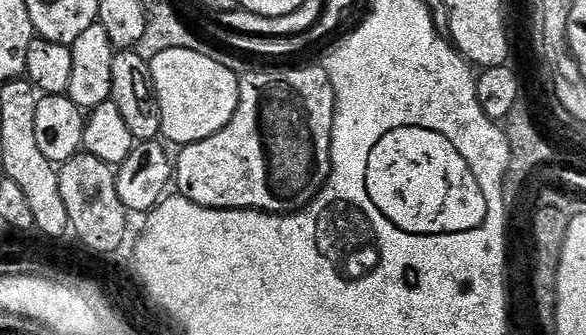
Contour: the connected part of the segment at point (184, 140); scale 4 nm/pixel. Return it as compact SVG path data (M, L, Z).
M167 48L167 52L159 52L159 56L149 59L149 75L153 78L153 91L157 93L157 103L161 105L161 134L169 137L177 148L207 140L207 136L215 136L235 116L237 105L241 99L241 80L237 73L207 56L203 52L195 52L187 48Z

